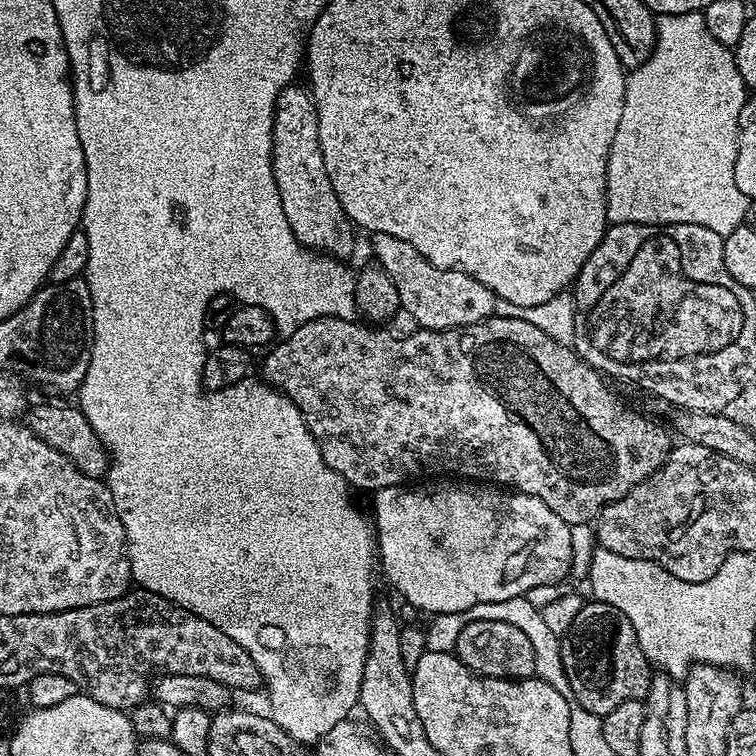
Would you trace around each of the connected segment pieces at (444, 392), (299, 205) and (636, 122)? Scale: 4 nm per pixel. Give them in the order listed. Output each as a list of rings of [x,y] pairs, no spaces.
[[[493,314],[488,319],[470,326],[446,330],[426,328],[409,336],[358,323],[360,322],[355,319],[343,320],[336,317],[320,317],[306,322],[304,326],[300,326],[298,330],[267,349],[268,357],[264,360],[264,376],[262,375],[263,383],[272,385],[283,396],[288,396],[290,402],[294,402],[294,406],[298,406],[310,434],[314,434],[322,450],[322,458],[326,458],[326,462],[335,472],[342,474],[344,481],[353,489],[375,490],[412,482],[417,478],[440,478],[443,477],[440,476],[443,472],[449,472],[452,475],[449,477],[452,478],[491,482],[508,490],[525,492],[546,502],[546,506],[550,506],[550,510],[554,510],[554,514],[558,514],[558,518],[562,518],[568,524],[587,524],[595,521],[601,510],[610,502],[622,498],[627,492],[634,490],[634,486],[654,475],[667,462],[668,453],[674,447],[674,441],[662,429],[655,428],[642,416],[624,412],[615,398],[608,393],[608,388],[604,385],[605,377],[580,359],[569,345],[554,342],[550,334],[542,334],[538,326],[530,326],[530,322],[522,322],[522,318]]]
[[[293,82],[278,94],[274,110],[274,126],[272,127],[272,169],[274,182],[278,186],[278,194],[282,198],[282,210],[286,210],[286,222],[290,222],[290,230],[294,230],[296,241],[309,250],[327,254],[332,258],[348,258],[355,246],[352,237],[353,225],[348,215],[342,210],[338,198],[334,194],[334,186],[330,186],[326,166],[320,149],[318,138],[318,114],[316,104],[312,101],[311,91],[307,87],[299,88],[299,83]]]
[[[684,13],[673,16],[660,16],[656,22],[656,45],[650,58],[641,68],[633,68],[627,73],[624,82],[624,105],[622,106],[622,122],[618,122],[618,134],[614,134],[614,142],[608,155],[608,219],[612,224],[693,224],[706,226],[714,230],[714,234],[725,237],[745,223],[750,197],[738,190],[738,182],[734,182],[734,162],[738,158],[738,118],[742,114],[742,106],[748,101],[750,89],[744,83],[742,74],[738,74],[736,53],[725,48],[706,30],[704,13]]]

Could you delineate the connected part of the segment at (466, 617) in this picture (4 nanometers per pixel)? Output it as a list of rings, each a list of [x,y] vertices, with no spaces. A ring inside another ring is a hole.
[[[527,595],[508,596],[506,602],[476,604],[467,613],[455,612],[454,614],[436,616],[433,619],[432,628],[429,627],[427,629],[427,647],[434,652],[452,652],[458,642],[458,634],[462,634],[462,630],[469,620],[501,620],[502,622],[510,622],[514,626],[518,626],[518,630],[522,630],[522,634],[526,634],[526,638],[530,638],[530,642],[534,646],[536,676],[546,681],[550,686],[554,686],[554,690],[558,690],[558,694],[571,697],[570,682],[566,678],[566,670],[562,666],[561,637],[546,626],[541,609],[537,605],[532,605],[528,599]]]

